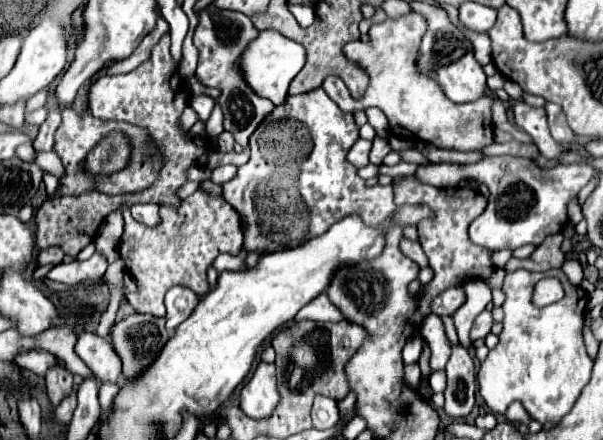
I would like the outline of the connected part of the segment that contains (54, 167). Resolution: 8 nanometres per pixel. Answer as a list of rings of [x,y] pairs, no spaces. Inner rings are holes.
[[[36,152],[36,162],[38,162],[38,166],[42,170],[54,174],[58,180],[62,180],[64,174],[66,174],[64,164],[62,164],[62,160],[60,160],[58,154],[40,154],[40,152]]]

